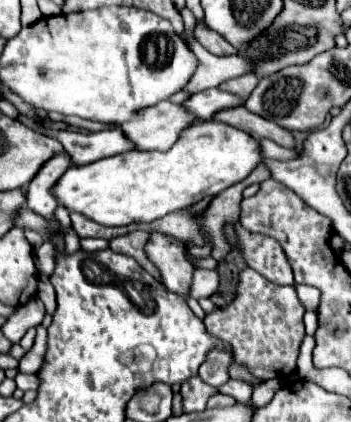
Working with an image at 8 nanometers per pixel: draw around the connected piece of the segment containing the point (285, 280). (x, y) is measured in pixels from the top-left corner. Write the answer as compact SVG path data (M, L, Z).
M236 224L236 236L238 250L242 252L242 258L248 264L248 268L256 270L274 284L294 284L292 268L286 260L282 246L278 246L276 240L246 232L242 224Z

